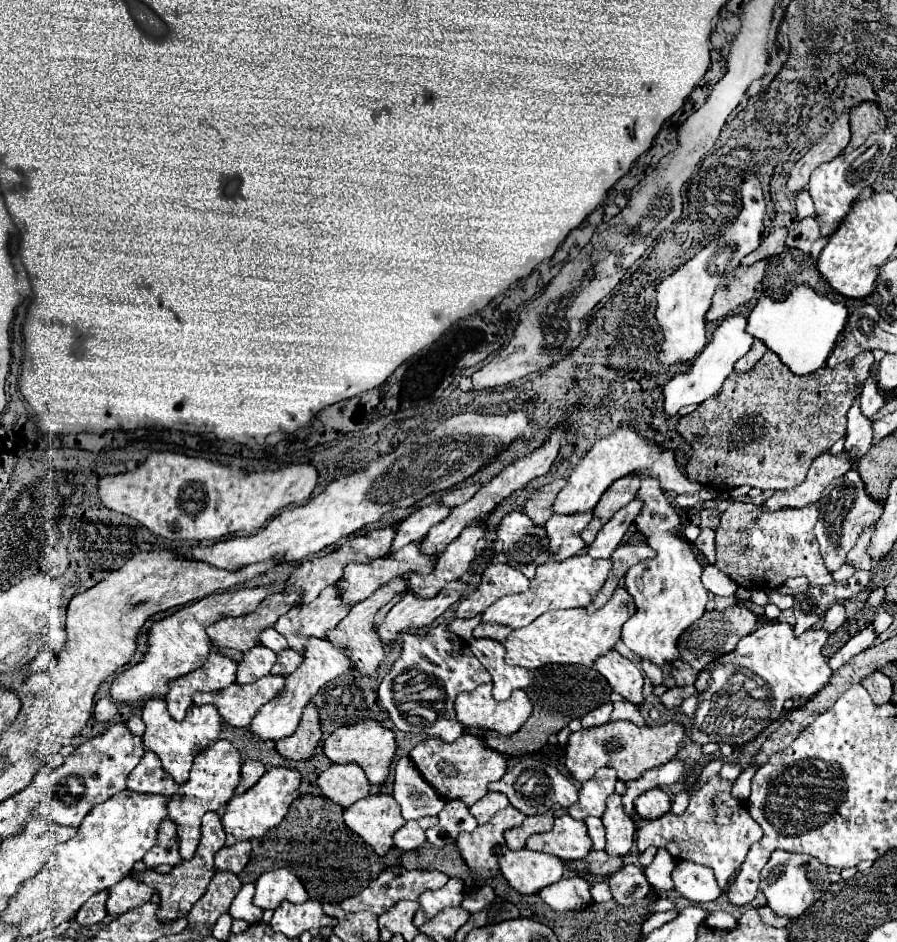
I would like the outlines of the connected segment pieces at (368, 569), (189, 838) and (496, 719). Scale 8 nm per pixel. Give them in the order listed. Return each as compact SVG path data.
M411 543L411 545L403 547L399 553L395 553L395 555L381 557L379 561L371 561L371 563L367 563L367 565L349 563L349 565L343 569L343 575L341 575L339 583L337 583L339 593L341 593L341 601L343 601L345 605L355 605L355 603L359 603L359 601L367 599L367 597L369 597L373 591L377 591L381 585L385 585L385 583L389 583L391 579L401 577L401 575L405 575L405 573L409 573L409 571L427 575L427 573L433 571L435 561L437 561L437 557L419 555L419 543Z
M217 741L199 753L193 761L193 769L189 781L179 787L175 797L167 803L167 819L177 825L177 839L179 839L179 853L185 861L193 859L199 837L201 837L201 817L207 811L217 811L219 807L227 805L235 793L235 787L241 777L241 761L239 751L229 741Z
M485 683L485 685L479 685L475 691L471 693L461 693L457 699L455 699L455 713L457 713L457 721L465 727L477 727L477 729L491 729L491 731L497 731L499 735L511 735L515 733L525 721L527 717L531 715L533 707L527 699L527 693L517 689L511 693L511 697L507 701L495 701L491 697L491 683Z

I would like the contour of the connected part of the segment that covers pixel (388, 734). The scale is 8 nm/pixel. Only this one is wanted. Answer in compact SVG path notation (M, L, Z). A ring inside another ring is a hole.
M373 719L367 721L359 721L359 725L351 725L351 727L339 727L327 741L323 747L325 755L333 761L333 763L357 763L363 767L367 779L373 785L383 785L387 775L389 775L389 765L395 757L397 751L397 743L395 743L395 735L393 731L381 727L379 723L375 723Z

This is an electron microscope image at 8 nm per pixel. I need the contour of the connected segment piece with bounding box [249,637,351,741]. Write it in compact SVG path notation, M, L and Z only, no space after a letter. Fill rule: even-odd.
M311 637L305 645L305 659L301 663L301 667L285 679L285 689L279 697L275 697L273 701L269 701L267 705L263 705L257 715L253 717L249 731L253 735L255 741L279 741L283 737L289 737L297 731L299 721L301 721L301 713L305 709L307 703L313 701L313 697L317 695L317 691L331 679L339 677L341 673L345 673L347 669L351 669L351 661L347 661L347 655L343 655L343 651L331 647L329 641L319 641L315 637Z

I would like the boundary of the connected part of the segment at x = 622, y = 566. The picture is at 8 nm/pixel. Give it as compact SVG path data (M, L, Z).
M641 543L641 545L621 545L621 547L617 547L615 553L611 555L613 567L611 567L609 579L605 581L605 585L603 585L603 589L597 593L597 597L587 605L587 613L593 613L593 611L601 609L601 607L607 603L607 599L611 599L613 591L617 589L617 585L619 585L621 577L627 573L627 569L629 569L631 565L637 565L637 563L643 561L643 559L653 557L653 553L655 553L655 551L653 551L651 547L647 547L645 543Z

